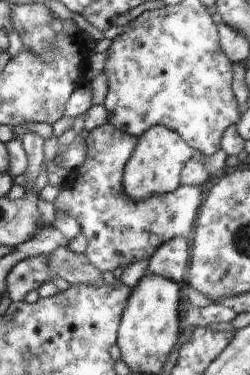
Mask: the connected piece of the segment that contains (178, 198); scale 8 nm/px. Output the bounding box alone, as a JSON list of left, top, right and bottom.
[52,124,205,273]

